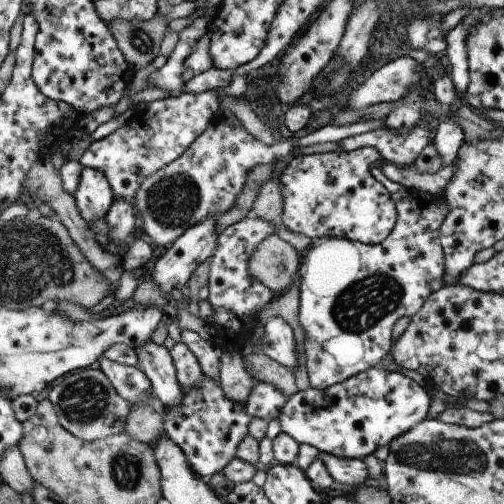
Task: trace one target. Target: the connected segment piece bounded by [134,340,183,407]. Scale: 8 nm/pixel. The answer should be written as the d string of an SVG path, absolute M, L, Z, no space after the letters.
M154 340L134 348L140 370L148 377L154 395L166 407L177 405L183 392L179 386L176 369L170 351Z

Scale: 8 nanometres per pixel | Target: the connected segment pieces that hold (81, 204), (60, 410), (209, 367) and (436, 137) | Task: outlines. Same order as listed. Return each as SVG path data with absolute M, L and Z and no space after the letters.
M83 167L73 197L79 214L88 224L91 220L105 217L115 199L105 174L90 167Z
M88 367L64 375L44 395L55 408L60 424L82 440L95 441L124 431L130 404L116 392L100 369Z
M182 329L181 341L191 348L194 356L198 359L201 371L209 377L219 378L219 360L222 354L221 349L214 346L209 341L202 339L198 333Z
M454 116L452 119L439 122L438 128L434 129L432 144L437 148L444 167L453 164L464 141L463 130L457 125Z

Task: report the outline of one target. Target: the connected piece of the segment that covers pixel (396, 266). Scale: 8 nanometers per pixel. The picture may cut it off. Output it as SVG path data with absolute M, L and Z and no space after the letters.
M378 166L371 168L372 176L381 182L393 198L397 222L392 232L377 245L365 245L340 237L314 239L302 253L298 273L301 278L299 320L304 329L306 372L312 387L322 389L376 367L391 351L392 326L401 316L417 313L431 292L431 280L442 280L445 256L439 230L448 207L445 200L426 191L392 182Z

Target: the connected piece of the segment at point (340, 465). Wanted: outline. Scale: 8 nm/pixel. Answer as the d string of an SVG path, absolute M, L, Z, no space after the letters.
M320 452L318 458L325 462L326 468L336 482L348 486L362 486L368 478L366 464L360 459L341 459Z

